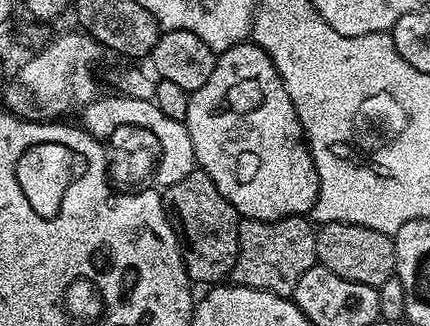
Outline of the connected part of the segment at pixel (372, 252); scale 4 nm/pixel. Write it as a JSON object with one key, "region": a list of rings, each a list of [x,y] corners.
{"region":[[[354,223],[320,225],[316,229],[316,259],[319,264],[326,266],[330,271],[334,271],[334,275],[342,275],[342,279],[350,279],[354,283],[366,283],[379,287],[396,272],[396,242],[389,234],[374,231],[370,227],[358,227]]]}

